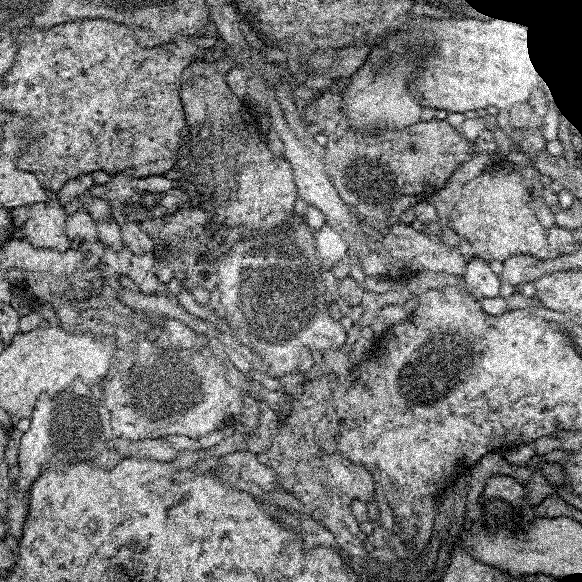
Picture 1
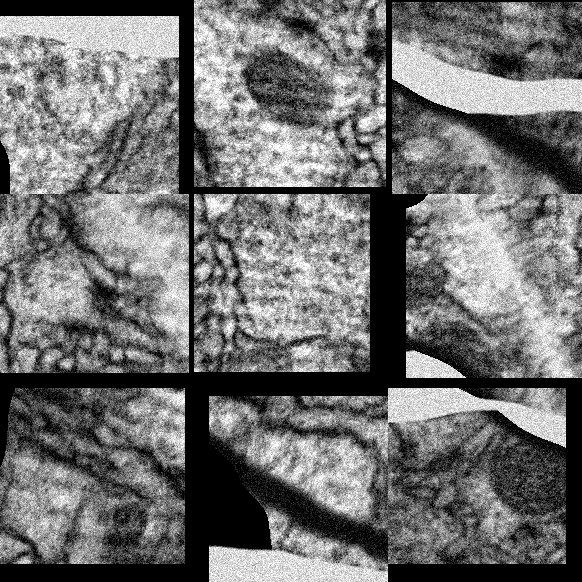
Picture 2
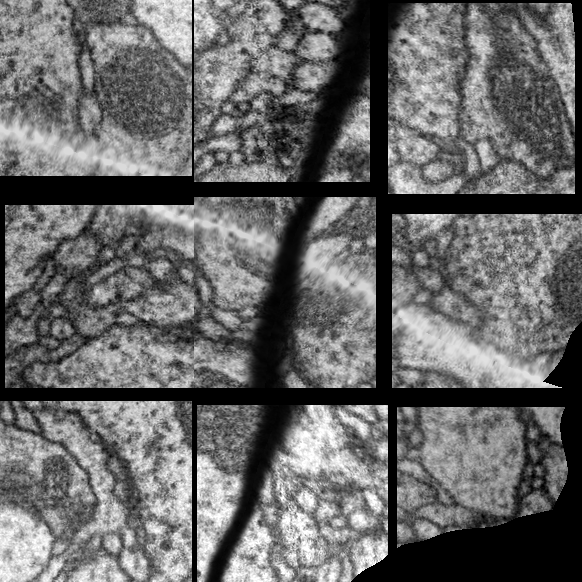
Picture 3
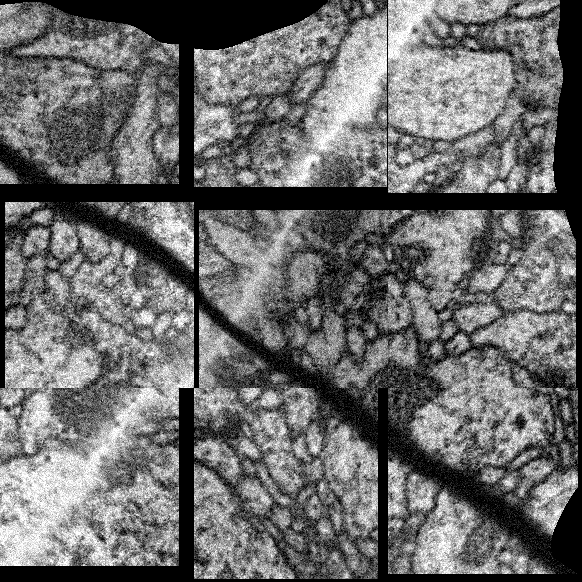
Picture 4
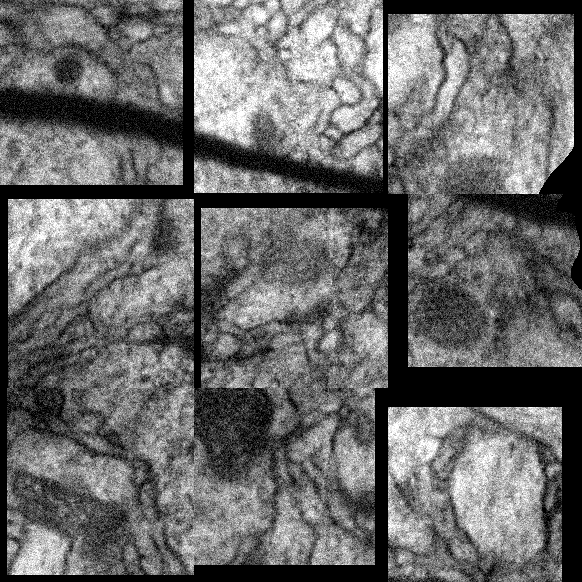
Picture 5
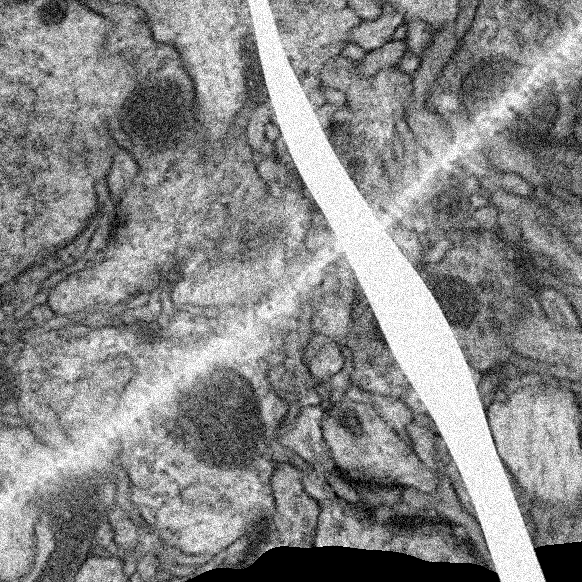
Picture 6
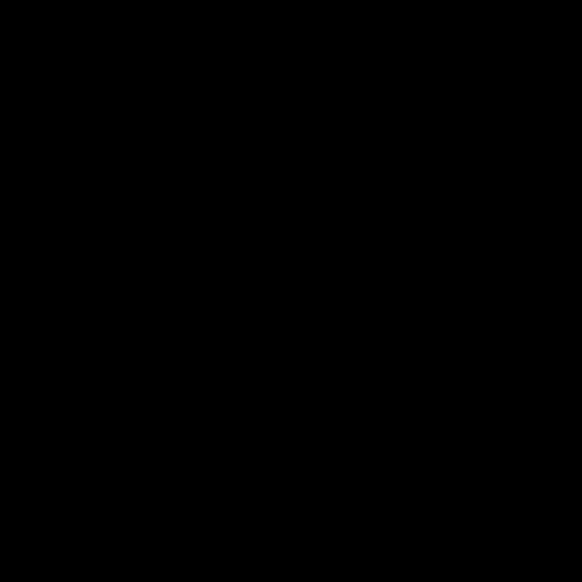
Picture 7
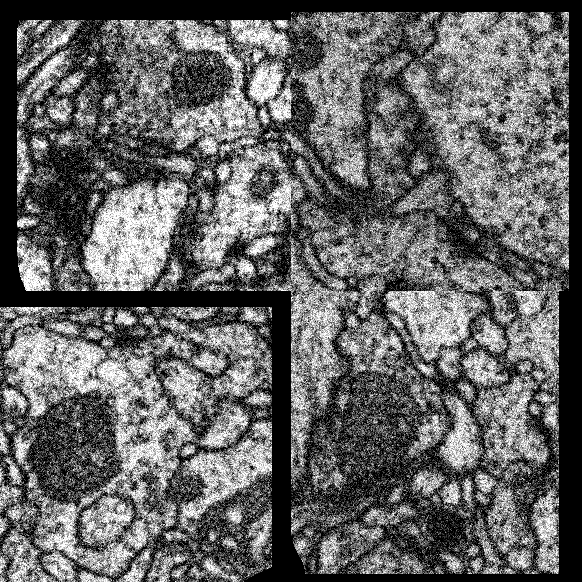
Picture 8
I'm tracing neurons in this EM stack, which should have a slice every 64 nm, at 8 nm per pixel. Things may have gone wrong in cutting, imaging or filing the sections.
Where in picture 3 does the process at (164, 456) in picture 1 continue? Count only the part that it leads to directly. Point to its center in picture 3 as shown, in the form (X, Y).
(91, 114)

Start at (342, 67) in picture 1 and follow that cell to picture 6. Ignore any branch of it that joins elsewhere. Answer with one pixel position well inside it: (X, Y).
(556, 305)

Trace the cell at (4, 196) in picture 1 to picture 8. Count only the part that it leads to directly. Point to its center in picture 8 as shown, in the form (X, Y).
(431, 297)

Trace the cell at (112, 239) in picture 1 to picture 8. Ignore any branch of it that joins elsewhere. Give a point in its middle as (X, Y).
(492, 340)

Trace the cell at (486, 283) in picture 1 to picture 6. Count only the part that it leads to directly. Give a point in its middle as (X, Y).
(308, 429)

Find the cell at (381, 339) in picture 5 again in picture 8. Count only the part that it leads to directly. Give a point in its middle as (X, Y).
(264, 82)

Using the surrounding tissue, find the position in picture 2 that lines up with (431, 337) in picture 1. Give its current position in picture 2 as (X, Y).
(311, 79)

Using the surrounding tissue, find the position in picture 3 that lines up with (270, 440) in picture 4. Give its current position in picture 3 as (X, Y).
(129, 282)

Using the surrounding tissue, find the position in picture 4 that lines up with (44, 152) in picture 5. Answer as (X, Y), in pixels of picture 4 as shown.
(167, 518)

